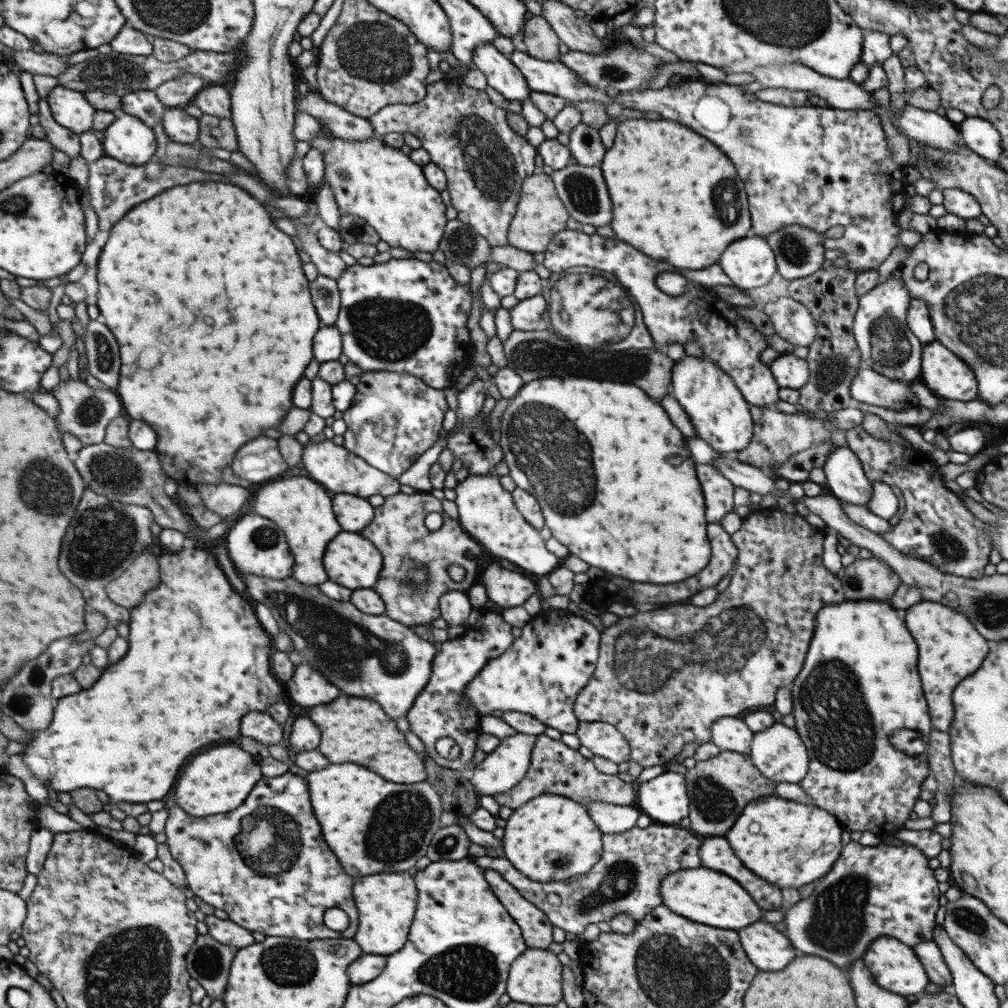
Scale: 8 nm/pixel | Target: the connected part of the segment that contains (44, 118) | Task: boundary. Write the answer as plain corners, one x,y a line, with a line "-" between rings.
40,100
40,125
46,131
48,140
57,150
64,152
70,160
81,156
79,134
71,132
68,128
58,125
54,120
47,100

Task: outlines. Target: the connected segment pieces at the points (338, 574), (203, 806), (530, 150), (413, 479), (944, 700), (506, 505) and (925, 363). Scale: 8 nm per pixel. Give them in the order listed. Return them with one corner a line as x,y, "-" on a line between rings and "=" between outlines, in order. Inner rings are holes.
340,532
324,554
324,568
328,578
346,588
372,588
378,580
383,556
354,532
=
220,746
214,748
214,752
198,754
190,760
190,764
184,768
182,776
176,782
174,794
180,808
192,816
210,816
223,814
236,810
250,790
254,788
262,777
259,759
247,751
240,750
240,746
=
459,77
458,79
444,79
428,84
426,95
422,101
408,105
388,105
382,108
382,110
378,111
376,115
368,116
368,119
366,120
372,124
372,128
374,128
374,134
376,136
384,136
393,132
402,134
404,134
404,132
408,132
408,134
412,134
422,141
421,147
428,152
431,163
436,164
436,166
438,166
438,168
440,168
447,176
447,190
450,194
452,203
451,206
456,208
458,212
457,218
464,222
464,224
469,224
469,226
472,226
472,228
474,228
474,230
476,230
480,236
490,243
491,247
500,247
510,245
510,242
508,242
508,229
510,229
510,223
512,222
512,219
517,211
517,204
519,203
521,197
521,188
524,179
534,173
535,157
537,155
537,147
532,146
532,144
526,141
526,138
518,136
518,134
516,134
514,130
510,128
506,120
507,111
508,110
504,110
504,108
501,108
500,106
496,106
496,104
492,104
485,91
467,86
462,80
462,77
=
452,431
446,436
438,439
433,446
428,448
424,454
398,478
401,485
414,487
418,492
430,492
433,486
430,482
430,469
437,462
442,450
447,447
448,441
456,432
=
923,600
907,610
908,612
903,613
906,614
906,628
912,632
912,636
918,642
920,650
918,672
928,700
932,726
934,729
947,732
954,718
952,692
960,680
964,680
966,676
974,674
980,668
982,660
988,654
988,640
976,632
976,628
970,624
970,620
964,614
948,606
=
496,474
468,475
457,483
456,506
458,508
461,527
474,540
488,548
488,552
498,558
512,562
534,575
547,576
562,562
552,551
548,550
545,540
516,508
513,496
500,485
=
940,341
923,345
921,368
919,381
935,395
948,400
979,399
974,372

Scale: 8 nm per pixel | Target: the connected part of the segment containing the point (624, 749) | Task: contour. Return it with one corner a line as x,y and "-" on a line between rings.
600,721
580,723
575,734
581,744
596,756
607,758
616,764
630,759
631,748
626,737
611,724

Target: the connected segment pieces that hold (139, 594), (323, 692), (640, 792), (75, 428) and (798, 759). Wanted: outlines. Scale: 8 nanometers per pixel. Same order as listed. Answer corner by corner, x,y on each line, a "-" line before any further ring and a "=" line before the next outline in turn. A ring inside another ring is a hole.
138,556
124,574
112,580
105,591
109,600
124,609
132,609
142,604
144,594
158,586
160,582
159,562
156,556
=
306,664
296,666
292,678
284,685
290,698
301,707
328,704
340,696
340,690
334,684
=
665,770
648,782
635,784
635,805
653,822
662,825
678,825
689,816
689,796
685,775
=
78,377
60,381
49,393
58,400
60,406
57,415
60,431
74,434
83,446
100,444
105,439
108,423
122,414
122,403
115,390
94,388
=
775,722
770,728
754,733
750,755
754,766
767,779
776,783
799,784
809,769
809,756
803,740
796,729
786,727
782,722

